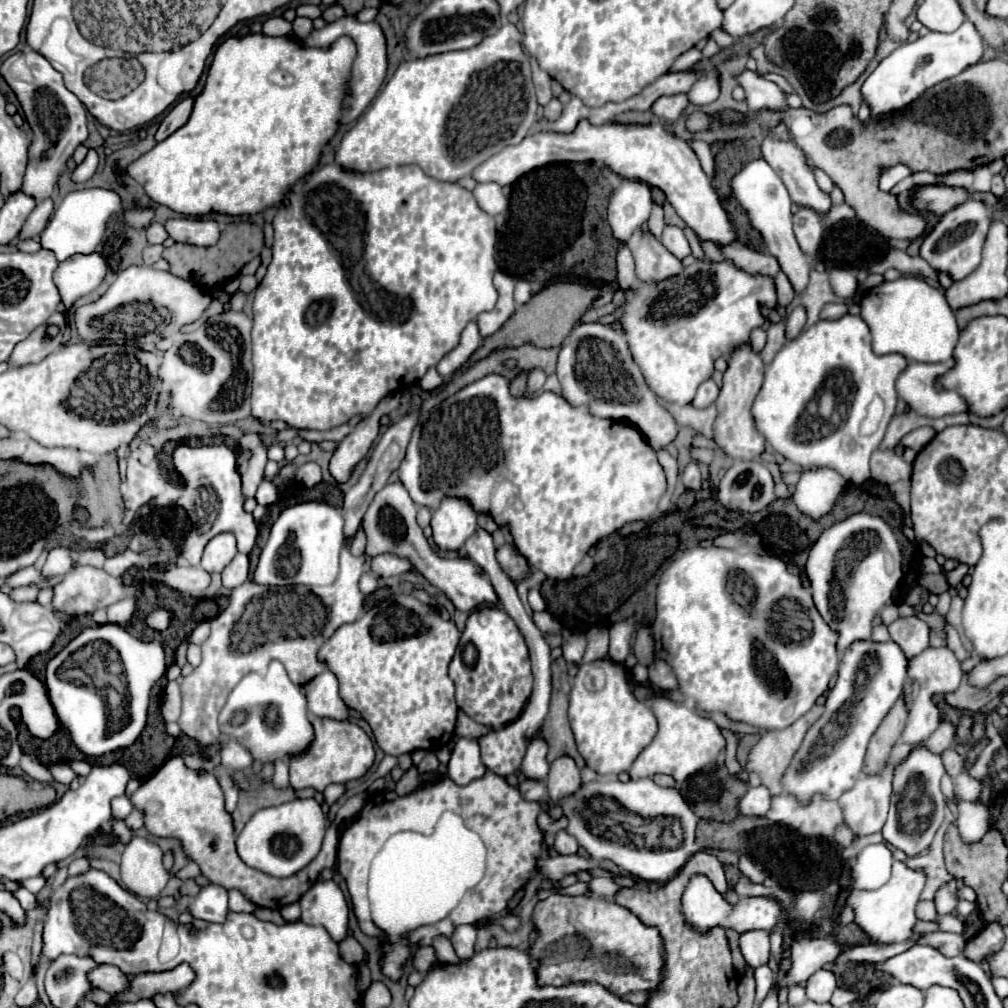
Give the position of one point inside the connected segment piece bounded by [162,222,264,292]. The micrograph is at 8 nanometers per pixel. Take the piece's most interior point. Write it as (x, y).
(211, 267)

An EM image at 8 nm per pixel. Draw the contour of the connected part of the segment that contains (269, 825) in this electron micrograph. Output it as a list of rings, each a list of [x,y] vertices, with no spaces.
[[[314,798],[292,800],[274,808],[258,810],[238,834],[238,854],[250,866],[274,878],[288,878],[302,870],[320,852],[326,834],[326,816]]]

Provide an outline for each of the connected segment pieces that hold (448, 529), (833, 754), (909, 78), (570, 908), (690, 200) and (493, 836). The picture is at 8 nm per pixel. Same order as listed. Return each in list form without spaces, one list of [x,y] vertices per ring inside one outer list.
[[[446,496],[432,514],[434,542],[440,550],[458,550],[476,532],[476,512],[468,500]]]
[[[858,640],[852,646],[848,646],[840,660],[836,686],[828,692],[824,714],[810,726],[798,752],[794,754],[792,762],[788,764],[788,768],[782,776],[784,794],[794,796],[800,804],[810,804],[810,800],[816,794],[822,794],[826,800],[838,800],[842,796],[842,792],[850,790],[862,774],[862,760],[864,760],[870,736],[876,732],[876,728],[884,720],[886,712],[894,706],[894,702],[902,694],[904,680],[908,678],[906,672],[908,672],[908,658],[902,652],[902,648],[892,640],[888,640],[888,642]]]
[[[966,20],[956,32],[928,32],[926,36],[920,36],[914,42],[902,44],[878,64],[878,68],[868,76],[868,80],[862,86],[862,96],[866,104],[872,108],[872,118],[882,118],[888,112],[906,108],[924,90],[936,86],[942,80],[958,76],[968,66],[978,64],[984,56],[984,50],[986,42],[982,40],[980,32],[970,20]]]
[[[554,894],[546,902],[542,900],[536,904],[532,914],[532,928],[538,932],[538,938],[530,944],[530,958],[534,960],[538,984],[542,986],[562,986],[594,980],[606,990],[622,996],[634,990],[652,990],[662,980],[662,938],[658,930],[644,926],[630,910],[614,902],[602,898],[568,898]]]
[[[582,120],[572,134],[554,134],[554,132],[536,132],[528,134],[516,146],[504,148],[494,154],[490,160],[474,168],[472,178],[480,184],[496,182],[508,186],[526,172],[552,164],[552,162],[598,162],[602,160],[608,168],[624,178],[638,178],[650,186],[660,188],[666,194],[666,200],[672,204],[676,214],[698,234],[700,240],[712,240],[718,246],[734,242],[736,234],[732,224],[720,206],[716,190],[710,184],[710,178],[702,172],[700,162],[688,142],[668,132],[662,122],[652,122],[646,126],[626,126],[626,124],[604,124],[592,126]]]
[[[486,772],[482,778],[472,780],[468,786],[458,786],[450,778],[442,778],[440,782],[420,786],[416,792],[408,796],[398,796],[396,792],[394,800],[382,800],[374,802],[368,800],[358,814],[358,818],[342,832],[340,846],[338,846],[338,872],[348,884],[348,892],[352,896],[354,914],[358,918],[360,930],[368,936],[384,938],[384,932],[372,922],[370,916],[370,902],[368,902],[368,881],[371,865],[378,853],[380,853],[387,841],[400,832],[400,830],[422,830],[426,834],[426,828],[434,828],[440,814],[446,810],[458,812],[470,830],[474,830],[484,846],[486,846],[486,872],[482,880],[464,894],[462,902],[440,922],[420,926],[416,930],[410,930],[408,942],[414,946],[430,946],[434,936],[452,936],[454,928],[460,924],[476,924],[486,922],[494,914],[506,910],[508,900],[528,884],[536,870],[536,862],[542,856],[542,830],[536,824],[536,818],[540,814],[538,802],[528,802],[520,796],[516,786],[506,784],[506,780],[494,772]]]

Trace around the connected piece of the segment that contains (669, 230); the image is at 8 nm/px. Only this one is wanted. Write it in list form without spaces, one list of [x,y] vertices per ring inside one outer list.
[[[664,226],[660,240],[666,246],[666,250],[672,252],[678,260],[682,260],[684,256],[690,254],[690,244],[688,244],[684,232],[678,226]]]

